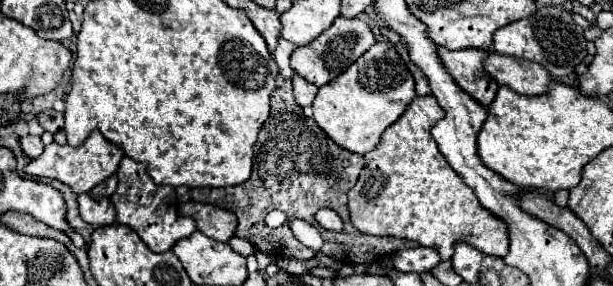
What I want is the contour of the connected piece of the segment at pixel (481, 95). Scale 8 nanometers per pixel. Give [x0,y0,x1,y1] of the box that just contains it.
[437,47,499,107]

